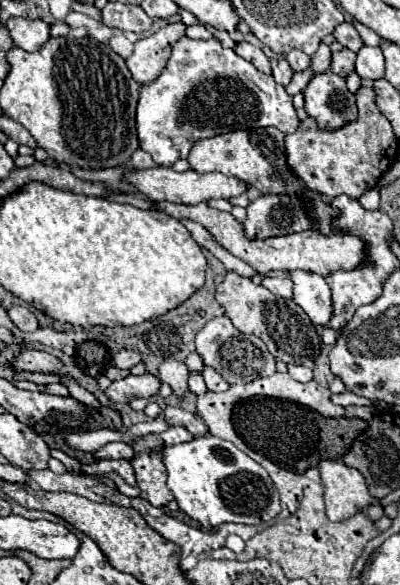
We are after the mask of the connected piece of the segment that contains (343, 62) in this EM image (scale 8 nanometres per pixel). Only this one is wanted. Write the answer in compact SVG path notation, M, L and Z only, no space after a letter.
M341 49L339 53L333 53L333 63L331 63L331 73L339 75L339 77L347 77L351 75L355 69L355 53L349 49Z

